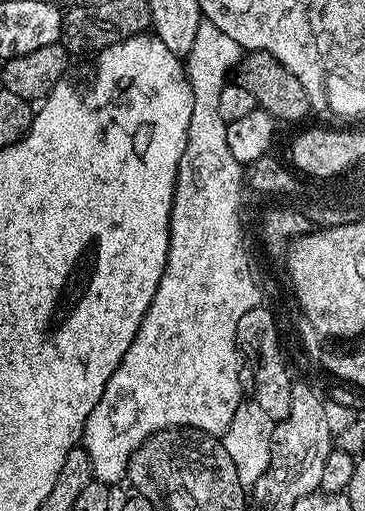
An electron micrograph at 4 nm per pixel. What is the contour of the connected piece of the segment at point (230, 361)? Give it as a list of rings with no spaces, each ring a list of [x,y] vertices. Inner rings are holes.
[[[203,19],[197,27],[193,47],[185,55],[187,78],[193,91],[193,116],[189,118],[189,135],[175,180],[165,271],[157,295],[153,295],[153,303],[149,303],[149,311],[145,311],[145,319],[141,319],[141,327],[133,343],[129,343],[129,351],[125,351],[97,407],[93,407],[83,425],[81,447],[89,455],[94,476],[111,487],[124,480],[127,464],[136,456],[137,450],[162,429],[186,427],[222,435],[232,422],[238,405],[245,400],[237,323],[241,323],[245,311],[258,309],[261,303],[255,300],[256,285],[251,285],[251,277],[247,277],[243,251],[248,246],[239,229],[242,224],[237,223],[241,214],[239,196],[245,192],[245,169],[233,159],[233,151],[229,151],[227,121],[221,119],[221,91],[229,83],[227,76],[236,72],[244,52],[237,39],[225,35],[225,31],[212,21]]]

